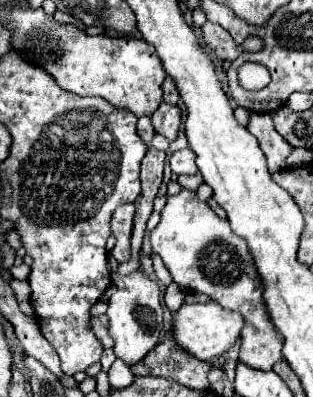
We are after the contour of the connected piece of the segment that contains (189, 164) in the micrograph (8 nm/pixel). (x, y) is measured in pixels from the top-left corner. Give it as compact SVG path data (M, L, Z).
M184 148L180 150L180 154L172 154L170 156L170 168L174 174L196 174L198 168L196 168L196 156L190 148Z

